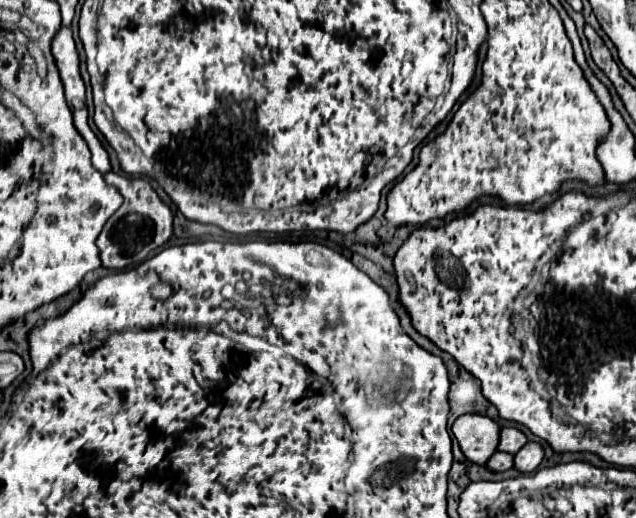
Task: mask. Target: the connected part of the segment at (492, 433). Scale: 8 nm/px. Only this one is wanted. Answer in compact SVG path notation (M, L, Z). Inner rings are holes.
M464 414L456 418L452 432L464 452L464 456L484 466L486 460L496 452L500 440L500 426L482 414Z

